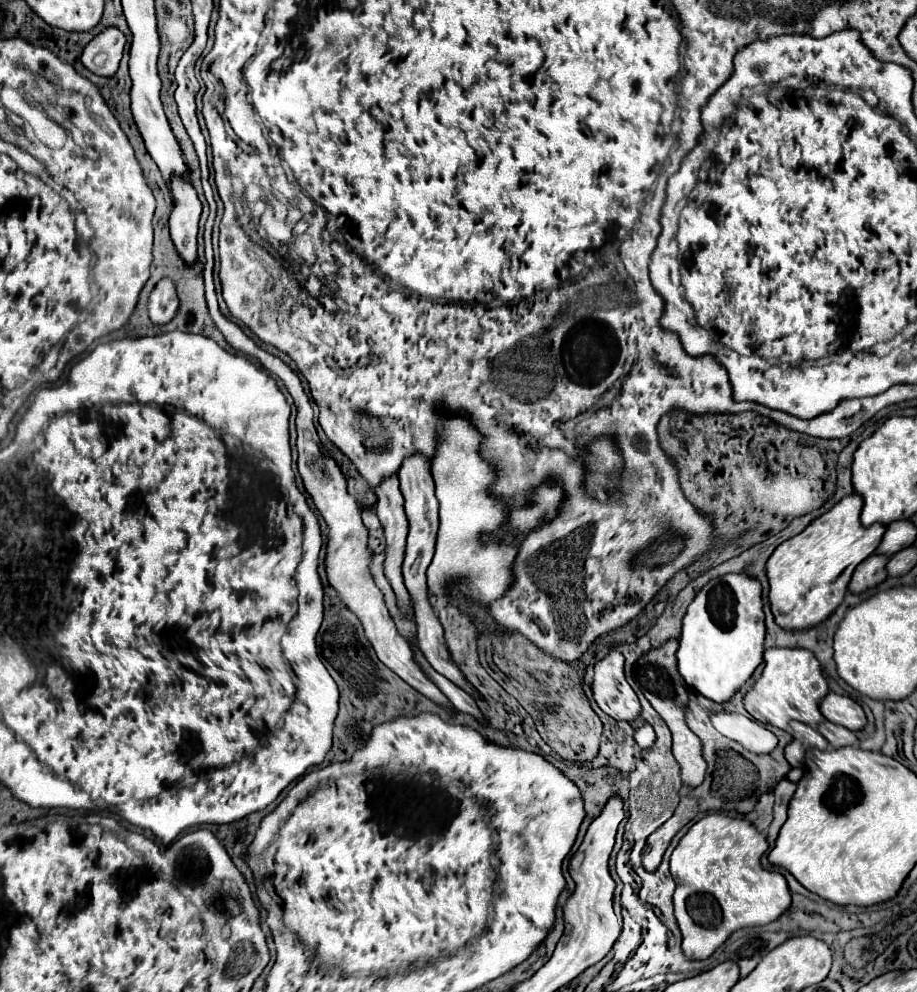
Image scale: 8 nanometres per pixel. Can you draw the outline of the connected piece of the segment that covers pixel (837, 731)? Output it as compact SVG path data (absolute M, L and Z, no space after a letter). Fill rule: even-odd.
M825 721L819 725L819 733L831 743L831 747L839 749L839 747L847 747L847 745L859 745L859 739L853 731L849 731L847 727L835 725L831 721Z

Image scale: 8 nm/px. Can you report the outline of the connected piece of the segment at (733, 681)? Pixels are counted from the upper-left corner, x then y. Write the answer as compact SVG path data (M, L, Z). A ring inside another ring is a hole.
M729 573L711 579L693 599L679 637L679 673L697 693L715 703L729 701L763 661L765 615L761 583L747 575Z

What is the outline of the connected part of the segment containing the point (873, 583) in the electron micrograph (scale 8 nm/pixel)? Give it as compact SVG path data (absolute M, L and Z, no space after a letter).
M871 555L863 563L859 563L853 577L851 577L849 591L851 593L863 593L871 587L877 587L881 581L885 581L887 559L889 559L887 555Z

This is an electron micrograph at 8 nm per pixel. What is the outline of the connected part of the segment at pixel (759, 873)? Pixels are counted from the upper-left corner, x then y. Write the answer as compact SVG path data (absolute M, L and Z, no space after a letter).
M721 813L705 815L683 835L671 855L671 875L677 883L673 903L675 917L683 933L683 951L687 959L707 959L733 931L767 925L791 905L791 893L785 877L761 867L759 859L767 847L767 835L757 831L753 823L745 819L731 819Z

